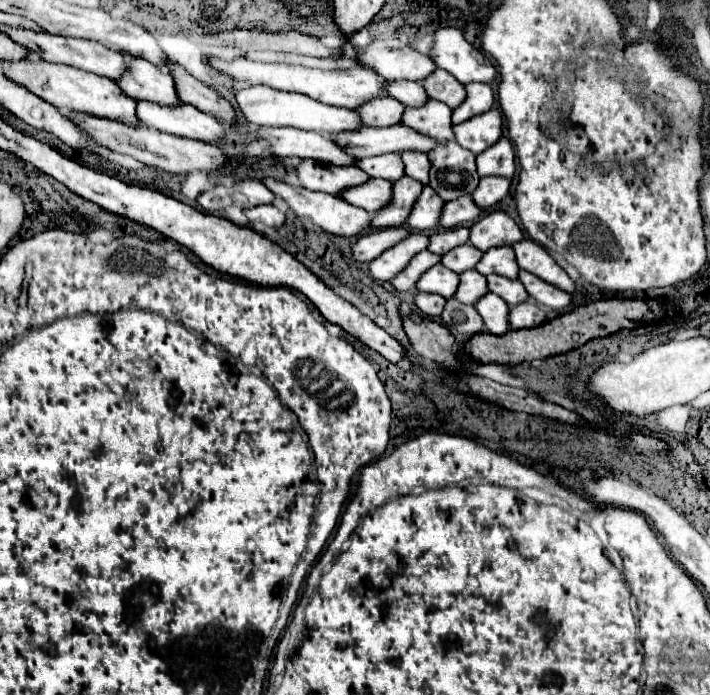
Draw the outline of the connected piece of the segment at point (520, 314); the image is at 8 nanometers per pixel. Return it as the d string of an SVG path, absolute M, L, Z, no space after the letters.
M522 302L510 312L510 328L512 330L522 330L522 328L536 328L546 322L546 312L538 308L536 304Z

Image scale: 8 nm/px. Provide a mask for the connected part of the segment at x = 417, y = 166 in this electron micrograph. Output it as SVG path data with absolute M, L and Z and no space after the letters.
M404 152L402 154L402 160L404 160L404 166L406 166L406 174L412 176L414 180L422 182L422 184L428 184L430 178L428 178L428 172L430 172L430 160L426 154L422 152Z

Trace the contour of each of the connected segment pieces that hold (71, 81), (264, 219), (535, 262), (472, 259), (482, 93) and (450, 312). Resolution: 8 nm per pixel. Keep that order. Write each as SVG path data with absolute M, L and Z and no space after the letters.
M22 60L22 64L2 62L2 66L4 66L8 78L24 84L26 88L30 88L32 92L36 92L38 96L42 96L46 102L54 104L60 110L84 112L84 114L92 114L96 118L116 120L116 122L128 124L128 126L142 124L136 116L136 100L130 98L114 80L106 80L104 76L94 76L90 72L82 72L78 68L76 70L66 68L64 64L48 64L44 60L32 60L32 62Z
M258 206L258 208L246 210L244 214L248 216L250 222L262 222L262 224L274 226L274 228L280 228L286 222L286 216L276 206Z
M522 240L518 244L514 244L514 252L516 252L516 262L522 270L532 272L534 276L548 280L550 284L566 290L566 292L574 292L576 284L574 280L552 260L552 256L534 240Z
M464 244L464 246L458 246L454 250L450 250L448 254L442 256L442 264L450 270L454 270L456 274L462 274L466 270L472 270L476 268L476 264L480 262L484 252L478 252L478 248L474 248L472 244Z
M466 84L466 100L462 106L458 106L452 114L452 122L460 124L464 120L470 120L472 116L478 116L482 112L488 112L494 104L494 92L488 84Z
M450 298L446 302L446 308L442 312L442 322L448 330L464 334L464 336L472 336L472 334L484 330L484 322L482 322L482 316L478 314L478 310L470 304L458 302L456 298Z

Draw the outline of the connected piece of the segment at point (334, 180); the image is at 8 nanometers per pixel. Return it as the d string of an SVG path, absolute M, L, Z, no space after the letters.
M302 160L296 174L304 188L328 192L334 196L370 180L370 176L366 176L366 172L362 172L358 166L338 168L332 164L318 164L314 160Z

